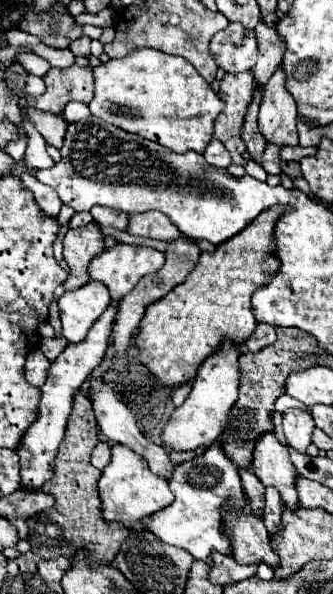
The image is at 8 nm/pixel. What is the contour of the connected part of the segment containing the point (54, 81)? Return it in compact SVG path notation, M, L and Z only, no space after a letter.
M76 64L62 70L62 68L50 68L44 76L46 92L42 96L30 96L30 106L50 112L50 114L62 114L66 104L76 100L90 104L94 94L94 78L88 68L78 68Z

